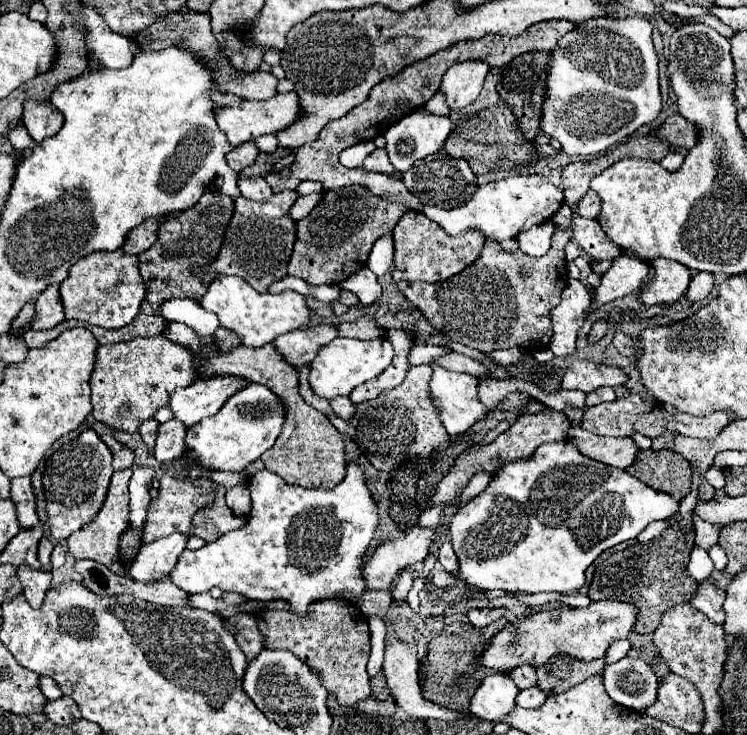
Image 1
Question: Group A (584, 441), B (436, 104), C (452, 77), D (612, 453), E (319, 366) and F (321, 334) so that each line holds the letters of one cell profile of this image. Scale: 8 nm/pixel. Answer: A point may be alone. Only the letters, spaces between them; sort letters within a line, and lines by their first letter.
A D
B
C
E
F

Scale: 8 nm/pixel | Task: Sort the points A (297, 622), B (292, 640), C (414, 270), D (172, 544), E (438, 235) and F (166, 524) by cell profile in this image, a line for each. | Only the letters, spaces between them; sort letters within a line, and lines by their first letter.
A B
C E
D
F

